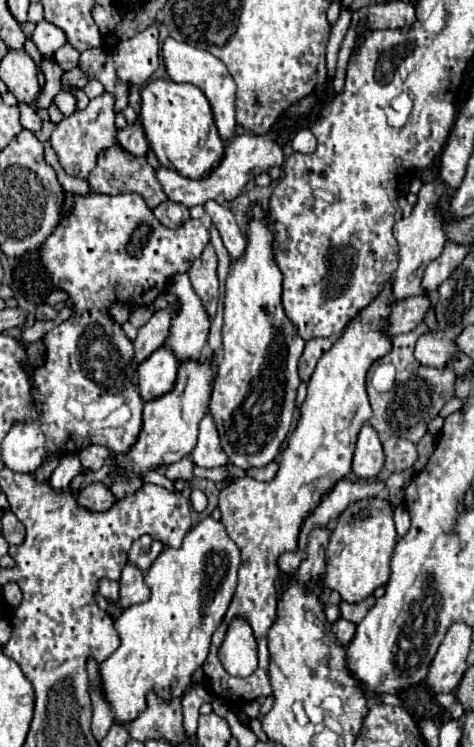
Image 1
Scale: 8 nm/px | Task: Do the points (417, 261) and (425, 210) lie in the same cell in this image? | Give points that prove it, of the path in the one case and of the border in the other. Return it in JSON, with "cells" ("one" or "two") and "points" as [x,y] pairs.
{"cells":"one","points":[[419,216]]}

